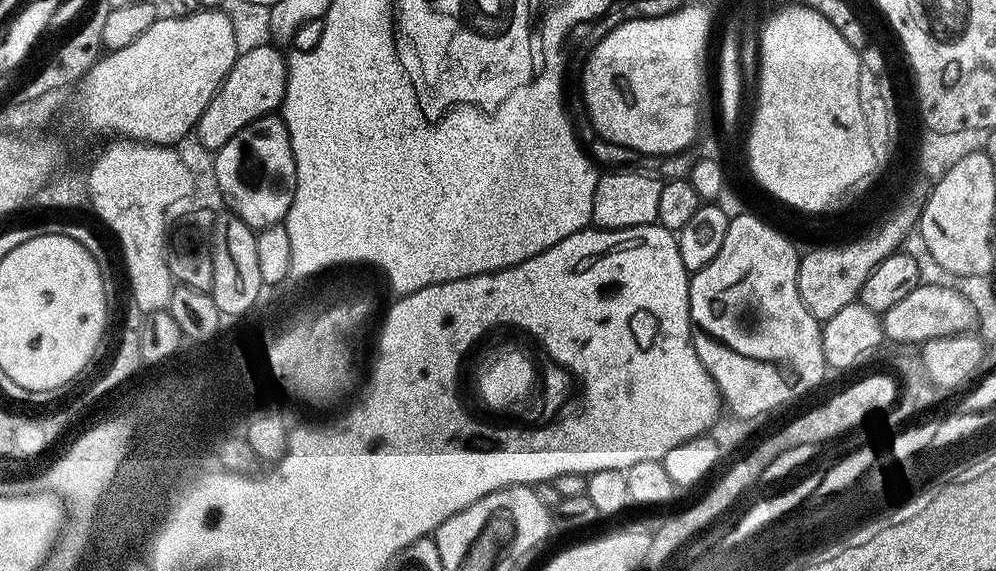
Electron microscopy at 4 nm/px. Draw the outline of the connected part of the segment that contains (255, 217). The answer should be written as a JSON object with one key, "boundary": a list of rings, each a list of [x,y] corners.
{"boundary":[[[279,115],[263,116],[238,130],[215,153],[215,163],[223,203],[253,230],[273,227],[288,215],[296,189],[296,163],[288,127]]]}

